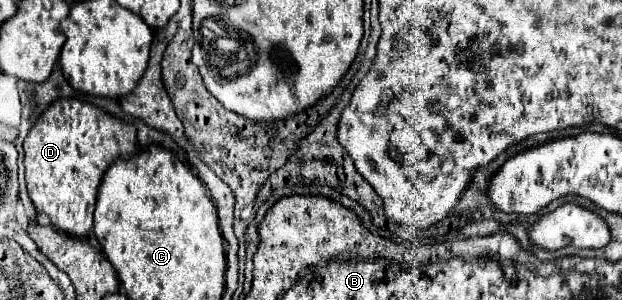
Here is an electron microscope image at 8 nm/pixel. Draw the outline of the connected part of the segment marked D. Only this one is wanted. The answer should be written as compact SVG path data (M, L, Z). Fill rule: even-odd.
M60 98L52 102L36 120L24 140L24 166L28 194L36 206L48 214L52 226L70 236L90 236L96 190L106 168L120 156L132 156L138 150L136 128L110 116L98 106Z

